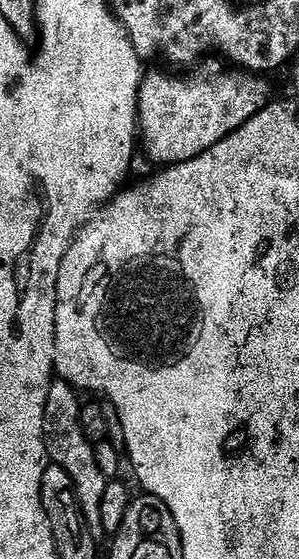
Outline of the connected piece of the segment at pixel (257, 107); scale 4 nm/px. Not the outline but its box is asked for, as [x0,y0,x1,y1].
[139,69,271,165]

